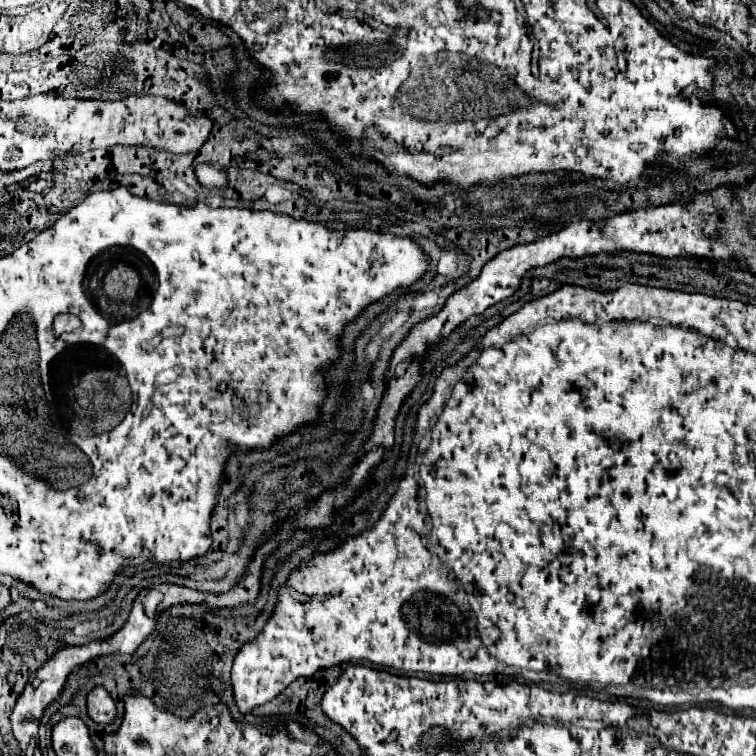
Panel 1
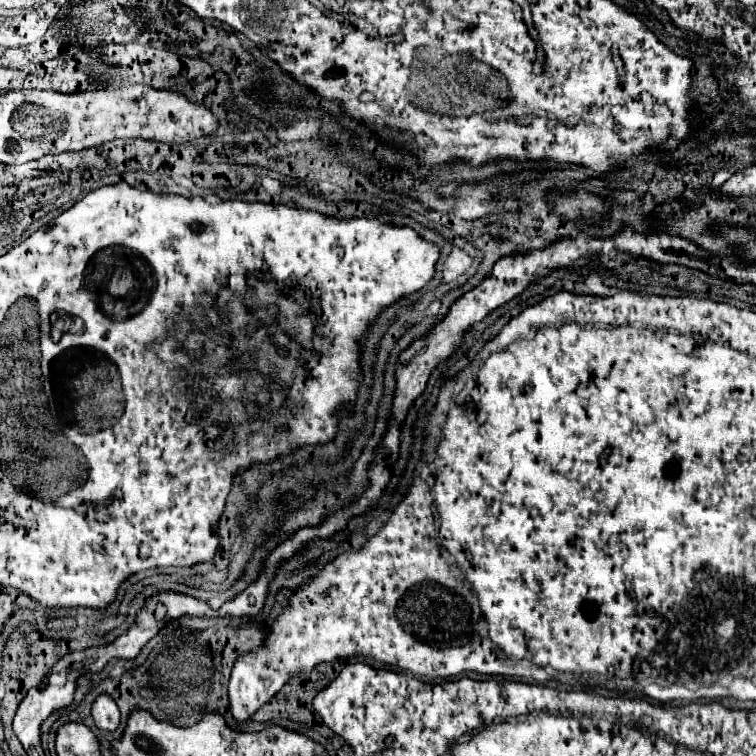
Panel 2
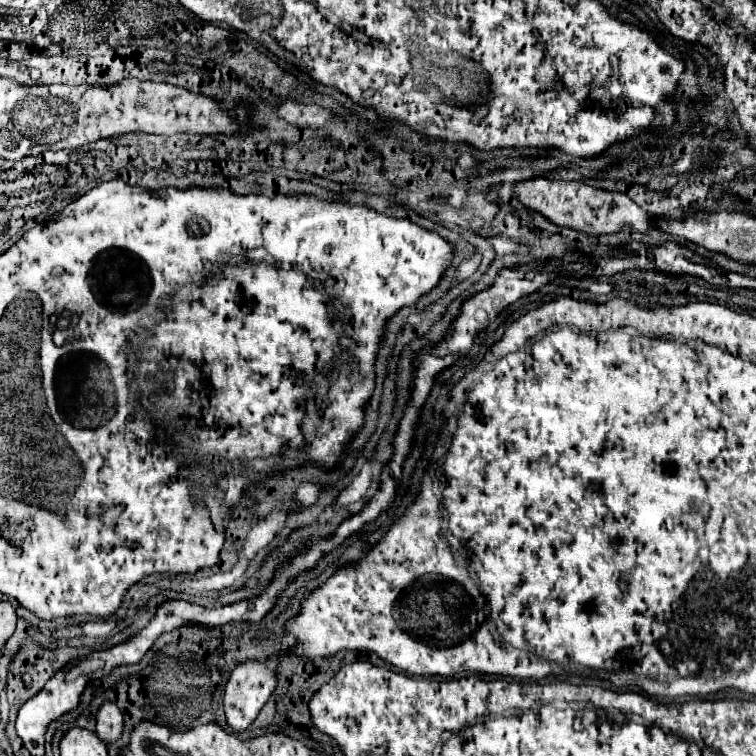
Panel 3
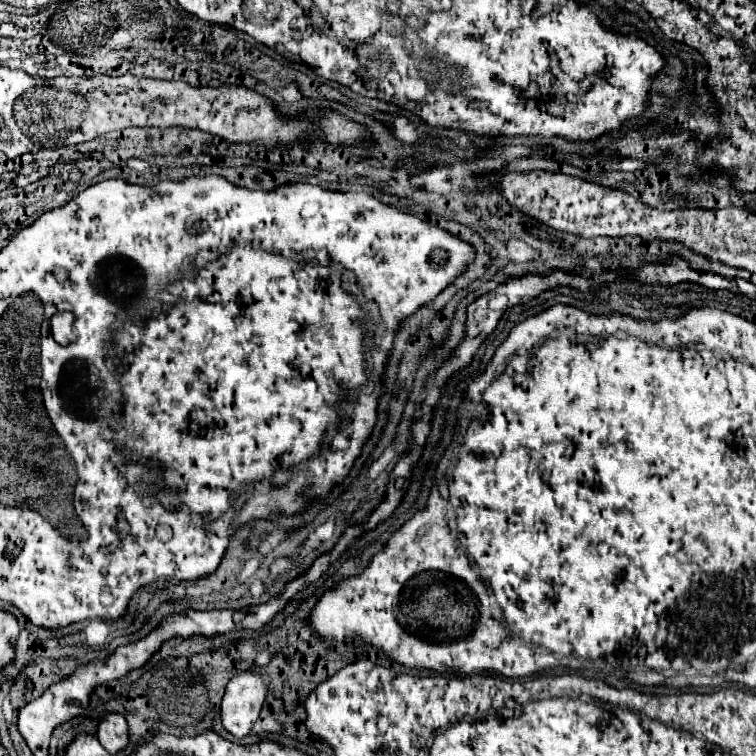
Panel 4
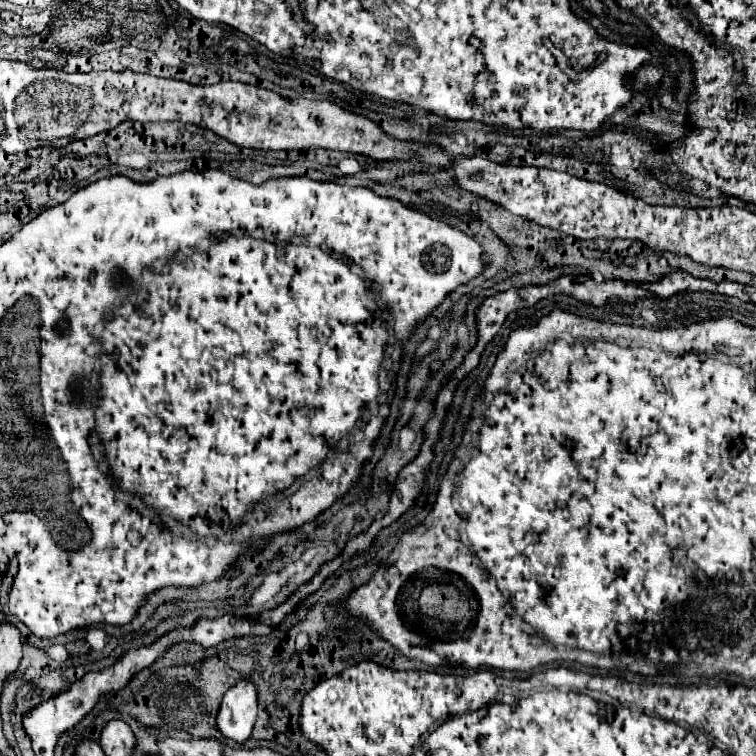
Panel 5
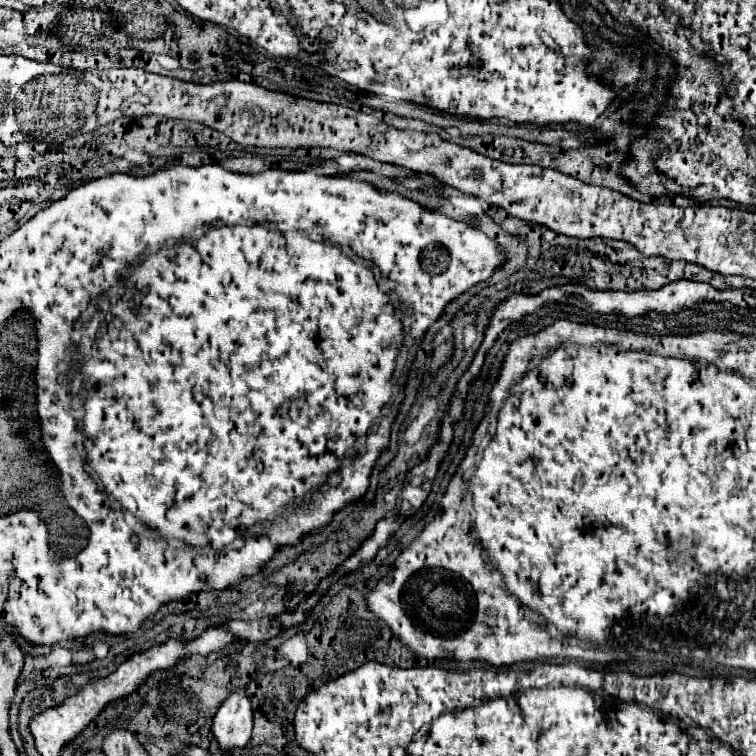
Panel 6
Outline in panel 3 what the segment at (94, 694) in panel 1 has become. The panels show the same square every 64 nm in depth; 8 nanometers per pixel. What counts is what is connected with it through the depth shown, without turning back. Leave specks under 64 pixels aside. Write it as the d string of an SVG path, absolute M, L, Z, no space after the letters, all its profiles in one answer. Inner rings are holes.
M112 702L104 704L96 716L98 738L104 744L114 744L122 738L122 728L124 728L124 718L122 718L122 712L118 710L118 706Z

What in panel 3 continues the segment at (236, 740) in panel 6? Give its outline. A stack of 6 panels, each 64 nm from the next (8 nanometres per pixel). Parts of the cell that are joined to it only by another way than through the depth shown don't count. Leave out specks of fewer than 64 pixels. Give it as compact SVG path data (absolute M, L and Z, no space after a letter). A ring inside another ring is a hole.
M272 660L268 664L258 664L258 662L244 662L240 664L228 684L226 684L226 694L224 694L224 714L226 714L226 724L242 734L248 730L248 726L256 720L256 714L262 710L262 706L266 704L266 700L270 698L270 694L274 692L276 688L276 666L278 666L278 660Z

